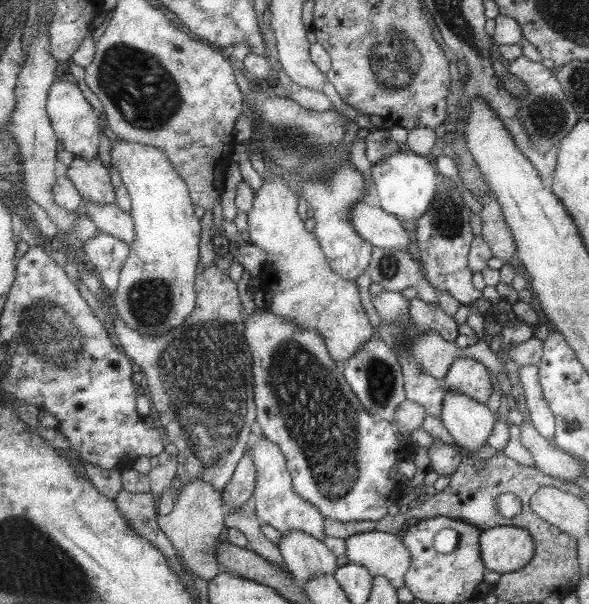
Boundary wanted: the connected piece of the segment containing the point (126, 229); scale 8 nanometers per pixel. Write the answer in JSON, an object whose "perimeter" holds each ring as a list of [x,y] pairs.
{"perimeter":[[[82,199],[79,210],[87,215],[99,233],[113,236],[128,246],[133,242],[135,238],[134,221],[129,213],[117,207],[116,204],[92,203]]]}

